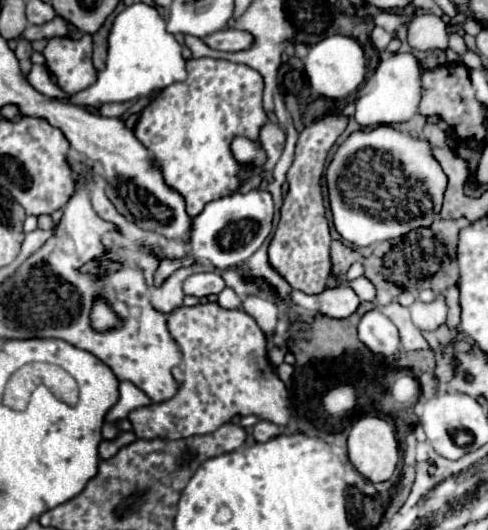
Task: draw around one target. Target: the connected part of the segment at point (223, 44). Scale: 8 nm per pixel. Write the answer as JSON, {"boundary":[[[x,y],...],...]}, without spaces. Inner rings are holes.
{"boundary":[[[221,29],[203,37],[205,45],[219,51],[241,51],[249,47],[249,33],[237,33],[237,29]]]}

